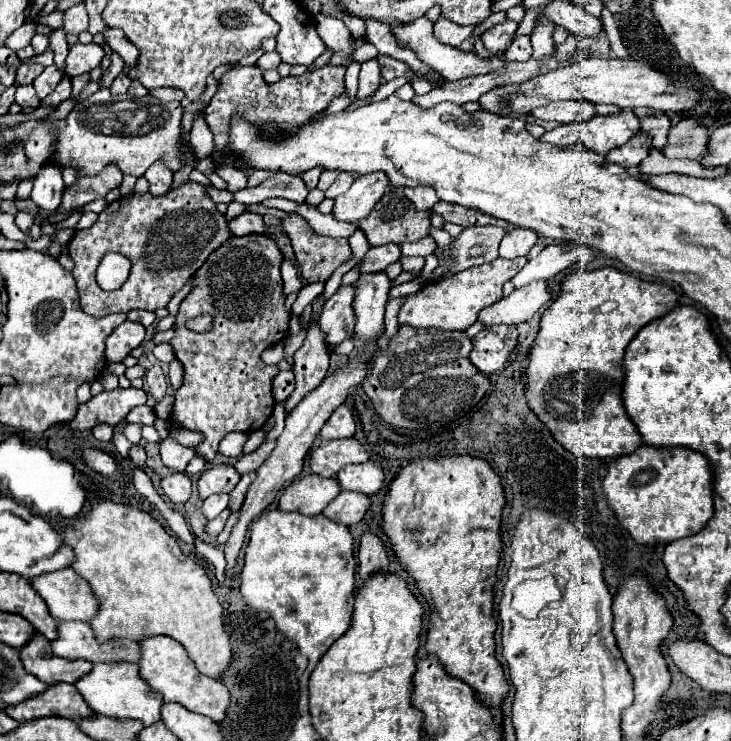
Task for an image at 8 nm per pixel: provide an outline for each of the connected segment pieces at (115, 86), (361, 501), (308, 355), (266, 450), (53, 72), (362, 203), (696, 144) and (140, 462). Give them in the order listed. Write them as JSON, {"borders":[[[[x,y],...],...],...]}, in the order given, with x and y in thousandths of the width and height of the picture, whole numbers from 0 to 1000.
{"borders":[[[[164,99],[159,104],[159,109],[150,115],[150,123],[153,123],[153,128],[161,128],[161,126],[172,126],[175,117],[178,117],[178,104],[172,99]]],[[[465,663],[465,668],[443,687],[443,698],[451,698],[454,703],[465,709],[487,709],[503,690],[506,673],[487,663]]],[[[440,395],[427,406],[427,428],[424,441],[419,444],[419,457],[413,468],[402,476],[399,498],[405,506],[405,525],[391,538],[391,557],[397,557],[405,549],[405,544],[410,544],[410,536],[432,525],[446,509],[451,471],[443,460],[443,447],[438,444],[438,439],[432,439],[432,428],[438,428],[438,417],[443,414],[443,409],[446,404]]],[[[369,595],[369,598],[358,598],[347,611],[339,611],[339,614],[331,614],[326,622],[323,622],[323,636],[328,638],[328,641],[334,641],[334,638],[342,638],[342,636],[350,636],[364,619],[367,619],[367,614],[369,614],[369,609],[375,606],[375,595]]],[[[74,88],[63,90],[63,93],[49,104],[49,109],[44,112],[47,120],[49,120],[49,126],[52,126],[52,131],[60,134],[60,131],[63,131],[63,128],[77,117],[77,115],[79,115],[82,104],[85,104],[85,99],[82,99]]],[[[523,231],[487,239],[482,252],[457,269],[460,277],[454,287],[465,298],[487,301],[495,293],[506,290],[506,285],[523,269],[528,255],[531,255],[531,236]]],[[[936,158],[930,166],[917,171],[906,209],[914,215],[958,217],[958,212],[963,212],[963,201],[969,201],[969,185],[969,174],[958,169],[955,161]]],[[[192,595],[192,598],[181,601],[181,606],[175,609],[175,617],[181,619],[181,625],[183,625],[186,630],[197,630],[197,622],[200,622],[200,609],[197,609],[197,598]]]]}

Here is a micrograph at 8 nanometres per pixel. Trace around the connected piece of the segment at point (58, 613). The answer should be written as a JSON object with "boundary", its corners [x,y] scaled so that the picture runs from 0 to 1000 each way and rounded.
{"boundary":[[[98,765],[44,779],[44,792],[63,811],[74,835],[120,838],[134,825],[134,811],[123,789],[109,781]]]}

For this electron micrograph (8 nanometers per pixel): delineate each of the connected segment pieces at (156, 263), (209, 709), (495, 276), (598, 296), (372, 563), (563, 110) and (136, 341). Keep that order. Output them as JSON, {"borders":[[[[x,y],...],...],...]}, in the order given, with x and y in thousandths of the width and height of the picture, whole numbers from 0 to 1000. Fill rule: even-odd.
{"borders":[[[[257,244],[216,266],[205,260],[164,266],[145,277],[126,306],[107,309],[93,331],[93,344],[104,355],[98,371],[104,377],[109,414],[129,428],[175,422],[178,417],[213,420],[227,414],[285,344],[312,320],[309,293],[298,287],[279,250],[268,244]],[[148,339],[164,341],[181,355],[178,374],[161,393],[140,393],[131,382],[131,363]]],[[[213,857],[213,860],[192,862],[189,873],[192,873],[192,892],[189,892],[192,914],[211,933],[216,933],[224,941],[224,946],[241,946],[265,962],[287,968],[295,976],[301,976],[306,970],[312,949],[315,949],[312,930],[298,916],[276,911],[265,900],[257,881],[252,879],[252,873],[244,865],[224,860],[224,857]]],[[[720,347],[706,350],[687,350],[651,358],[646,363],[635,363],[618,374],[610,374],[605,379],[588,379],[580,382],[575,393],[558,398],[553,412],[544,420],[544,439],[564,439],[564,441],[596,441],[607,447],[637,447],[654,428],[657,417],[684,406],[687,401],[687,385],[698,379],[714,360],[720,358]]],[[[824,360],[813,366],[782,366],[769,377],[763,404],[741,425],[739,447],[728,466],[720,498],[722,547],[736,560],[736,565],[747,571],[747,576],[755,582],[758,592],[766,601],[772,601],[788,614],[818,619],[843,619],[848,614],[870,609],[878,601],[878,590],[851,547],[848,528],[854,503],[848,487],[867,452],[884,436],[911,425],[922,414],[925,395],[914,385],[878,379],[840,360]]],[[[498,717],[492,725],[490,738],[490,757],[492,757],[492,776],[495,781],[503,781],[506,773],[531,768],[531,752],[528,752],[528,735],[520,730],[520,725],[509,717]]],[[[761,136],[728,150],[728,158],[733,161],[763,163],[763,166],[802,163],[802,161],[810,161],[813,155],[815,155],[813,142],[804,142],[799,136]]],[[[170,433],[156,444],[156,449],[145,457],[145,484],[148,487],[167,487],[172,479],[178,479],[181,471],[186,471],[197,457],[200,444],[192,436]]]]}

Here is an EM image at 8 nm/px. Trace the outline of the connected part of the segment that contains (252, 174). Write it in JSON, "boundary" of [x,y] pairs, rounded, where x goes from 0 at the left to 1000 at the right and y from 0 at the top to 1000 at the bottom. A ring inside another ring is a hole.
{"boundary":[[[339,229],[341,240],[339,240],[339,252],[347,252],[354,250],[357,246],[363,244],[367,240],[373,239],[378,232],[365,231],[365,229]]]}

